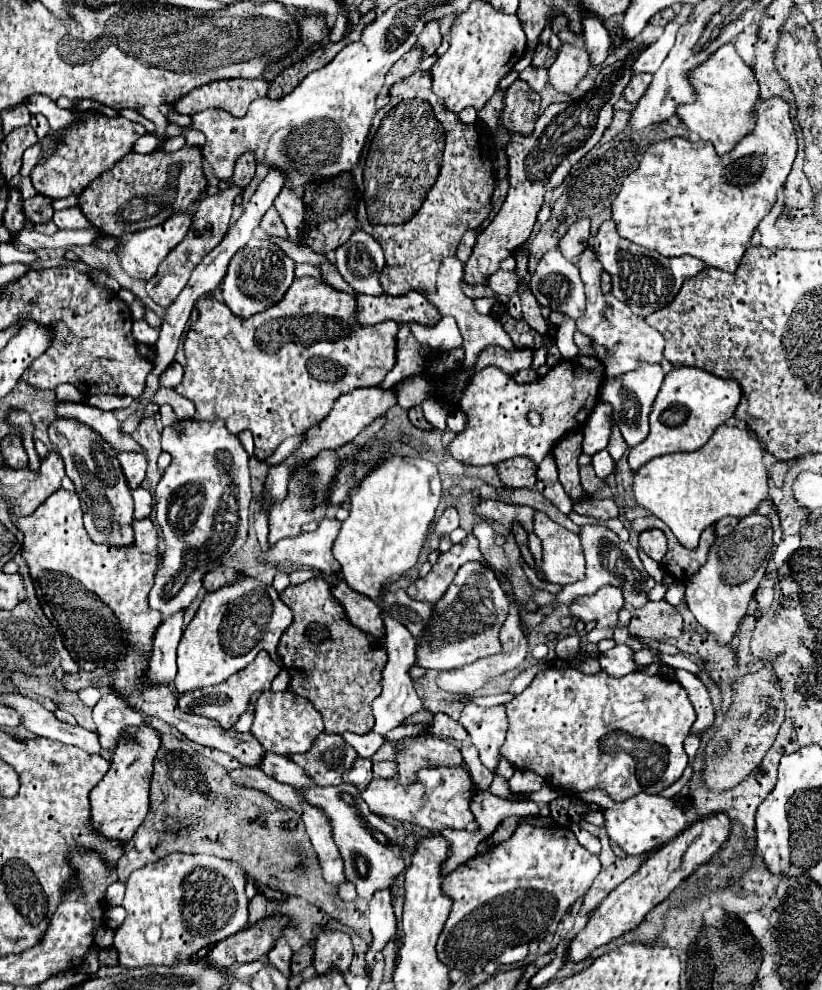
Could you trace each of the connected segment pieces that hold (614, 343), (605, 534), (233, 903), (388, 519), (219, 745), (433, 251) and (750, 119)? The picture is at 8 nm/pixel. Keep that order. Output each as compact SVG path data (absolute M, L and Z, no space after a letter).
M589 244L581 256L577 256L575 260L579 272L581 272L581 280L585 284L585 294L587 294L587 312L585 316L577 322L577 330L583 332L585 336L593 338L595 342L607 346L611 358L605 362L605 374L607 378L613 378L617 374L625 374L625 372L633 372L635 368L639 368L641 362L647 364L657 364L663 360L663 336L645 324L643 318L635 316L629 306L625 306L623 302L619 302L617 298L605 296L599 288L601 282L601 274L603 274L603 264L597 256L597 250Z
M583 526L579 538L581 538L581 546L585 552L585 560L587 560L587 576L585 576L585 580L563 588L561 594L557 594L557 602L571 604L571 600L577 600L581 596L593 596L605 584L613 584L615 588L621 588L625 604L633 606L635 610L643 608L649 602L647 594L649 594L649 590L653 590L655 580L643 568L643 564L637 556L637 550L629 542L619 540L617 534L605 526Z
M169 854L153 864L147 864L135 870L127 880L127 892L121 902L121 906L127 910L127 918L115 930L113 940L113 948L119 952L119 964L133 968L187 960L209 944L217 944L219 940L243 930L247 924L247 902L243 870L233 860L223 860L209 854Z
M393 456L365 476L351 496L351 512L333 544L343 578L355 592L381 604L385 590L417 564L441 500L441 480L433 462Z
M57 490L53 492L31 516L17 518L15 524L23 532L23 548L21 554L31 570L31 576L35 580L37 588L37 598L41 602L41 608L47 618L61 630L63 644L71 652L73 660L83 670L95 670L99 666L105 666L113 672L115 678L115 692L127 698L129 704L133 704L139 712L145 716L157 716L163 722L175 726L183 736L193 740L195 744L215 748L221 752L231 754L245 766L261 766L261 756L265 756L265 748L257 742L255 736L251 734L239 734L233 728L223 730L217 722L197 716L197 714L187 714L177 708L177 698L169 686L145 686L143 684L143 674L147 670L147 660L151 652L151 642L157 632L157 626L161 622L161 614L151 610L147 606L147 594L153 586L153 574L159 562L159 552L157 552L157 528L149 518L145 520L135 520L133 530L135 530L135 544L125 546L125 548L115 548L107 544L95 544L91 542L87 530L83 528L83 510L79 496L75 492L67 490Z
M417 70L413 76L393 84L391 100L411 100L411 96L421 96L433 104L433 116L441 120L445 128L445 152L441 152L441 164L437 172L437 184L429 188L425 204L417 204L417 212L405 220L405 224L369 224L365 208L357 212L361 230L371 234L385 252L385 268L381 272L381 286L387 294L405 294L413 290L433 290L435 278L441 268L443 258L455 256L463 234L469 228L479 228L479 224L491 212L491 196L495 190L495 174L491 152L487 146L487 134L481 134L477 126L463 124L457 114L449 112L431 90L431 74Z
M733 44L721 46L705 64L691 72L691 84L697 90L697 102L677 108L677 116L701 140L715 146L717 156L733 150L741 138L755 128L755 108L759 102L759 84L753 70L743 62Z

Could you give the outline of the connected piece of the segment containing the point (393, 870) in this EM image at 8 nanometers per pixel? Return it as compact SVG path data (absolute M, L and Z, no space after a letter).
M353 784L339 786L315 786L309 790L301 790L309 804L315 804L325 810L333 826L333 838L339 846L339 852L345 860L345 878L355 884L359 898L371 900L377 890L391 890L399 874L405 872L405 862L401 858L401 848L397 844L397 834L391 824L387 824L381 816L369 812L365 800L361 800L361 792Z

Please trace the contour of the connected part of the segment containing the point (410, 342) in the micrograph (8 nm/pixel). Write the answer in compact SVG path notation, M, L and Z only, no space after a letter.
M399 324L399 334L397 334L397 364L395 368L385 376L381 382L381 388L389 388L397 380L403 380L411 374L419 374L423 366L421 358L421 346L411 334L409 324Z

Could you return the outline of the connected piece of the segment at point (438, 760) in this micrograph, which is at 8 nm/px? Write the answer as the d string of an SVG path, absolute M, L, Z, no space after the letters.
M417 738L405 740L405 748L397 754L399 764L399 782L407 784L415 780L415 772L419 768L435 768L435 766L461 766L463 758L459 748L435 738Z

